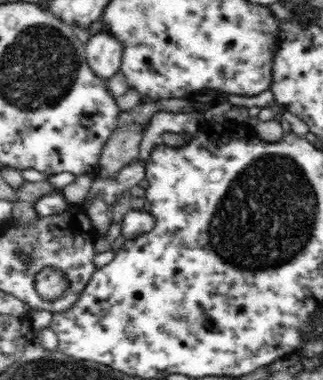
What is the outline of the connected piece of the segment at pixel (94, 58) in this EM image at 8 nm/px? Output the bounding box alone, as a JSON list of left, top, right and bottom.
[85,29,123,79]

